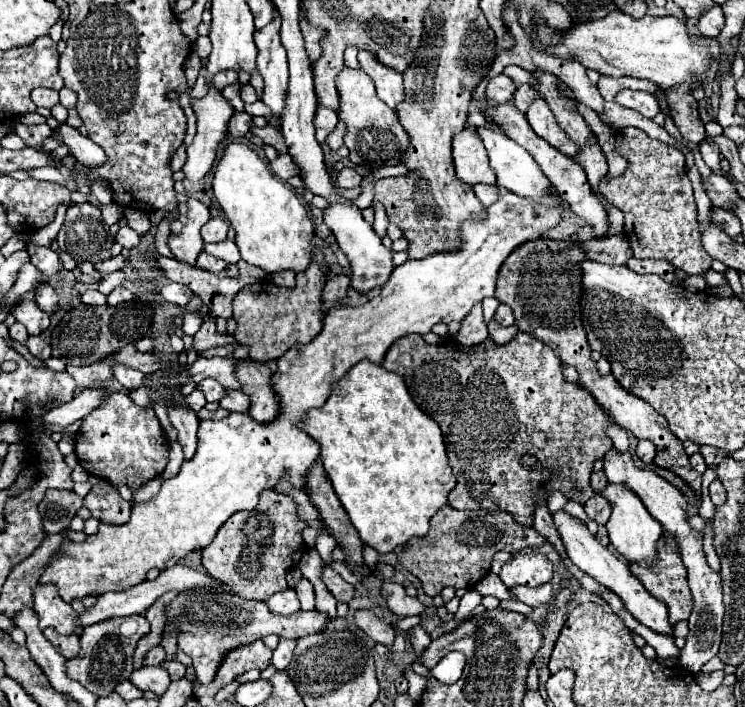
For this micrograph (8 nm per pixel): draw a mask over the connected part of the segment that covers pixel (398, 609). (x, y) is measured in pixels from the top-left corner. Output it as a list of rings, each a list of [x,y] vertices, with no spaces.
[[[384,583],[380,593],[386,599],[390,611],[396,613],[396,615],[400,615],[400,617],[420,615],[420,613],[426,611],[426,607],[416,597],[408,597],[406,591],[404,591],[404,587],[398,585],[398,583]]]

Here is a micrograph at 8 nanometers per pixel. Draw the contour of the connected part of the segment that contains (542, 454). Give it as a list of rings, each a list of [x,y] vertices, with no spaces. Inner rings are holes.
[[[518,333],[508,345],[496,345],[486,339],[484,343],[466,349],[462,345],[450,347],[448,343],[428,345],[420,335],[408,335],[390,347],[382,365],[406,381],[414,403],[442,429],[446,455],[458,481],[454,491],[448,495],[448,503],[452,507],[488,511],[504,509],[512,513],[518,523],[532,525],[534,503],[542,497],[546,499],[554,489],[580,503],[586,503],[586,499],[594,495],[590,489],[592,467],[612,449],[612,439],[606,435],[606,429],[614,425],[614,419],[598,407],[600,403],[588,389],[564,379],[564,363],[560,357],[532,335]],[[400,353],[408,353],[412,357],[410,367],[402,367],[398,363]],[[524,453],[538,455],[542,471],[522,467],[518,459]]]

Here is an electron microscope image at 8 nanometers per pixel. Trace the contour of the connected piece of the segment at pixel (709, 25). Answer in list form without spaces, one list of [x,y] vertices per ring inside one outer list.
[[[716,5],[714,9],[710,9],[710,13],[702,15],[698,21],[698,31],[706,37],[718,37],[720,29],[724,27],[724,15],[722,15],[722,7]]]

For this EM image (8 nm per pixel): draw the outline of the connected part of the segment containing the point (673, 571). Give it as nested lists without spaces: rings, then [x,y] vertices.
[[[666,533],[662,535],[662,541],[658,541],[658,565],[654,565],[654,569],[642,569],[640,565],[630,565],[630,571],[642,581],[642,585],[646,587],[646,591],[652,597],[666,603],[668,621],[672,627],[678,621],[684,621],[690,617],[692,595],[688,589],[688,581],[686,581],[686,567],[682,565],[682,559],[678,557],[678,545],[674,545],[674,541],[670,541],[670,537],[666,537]]]

